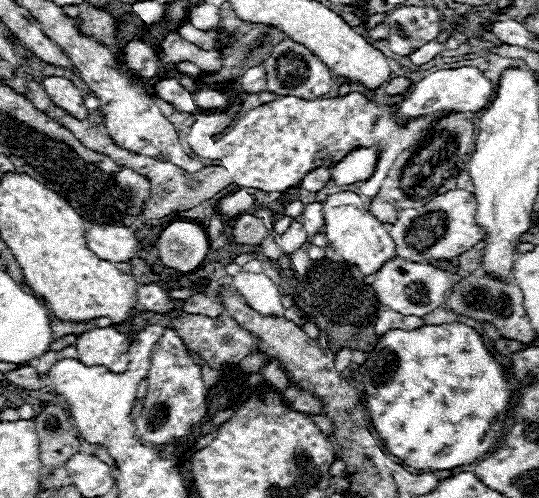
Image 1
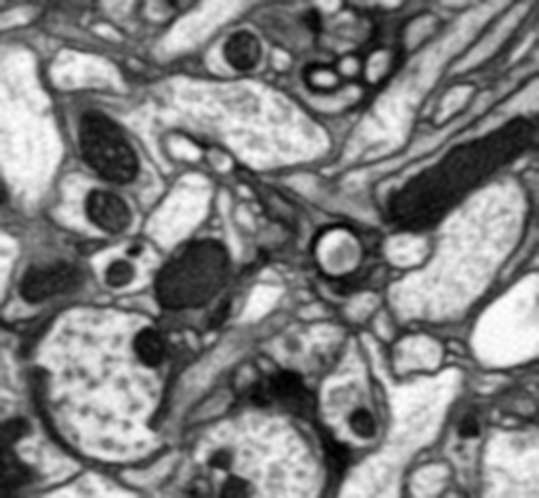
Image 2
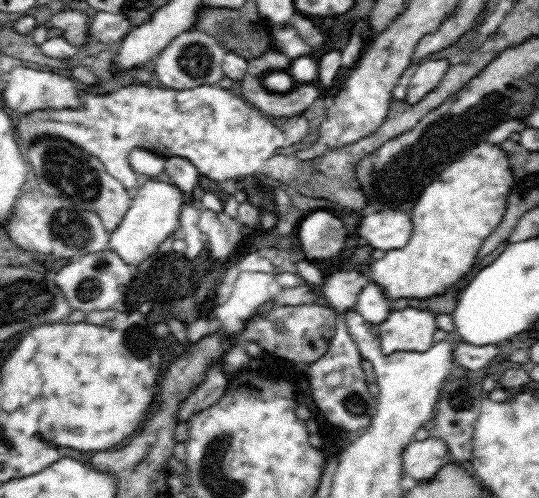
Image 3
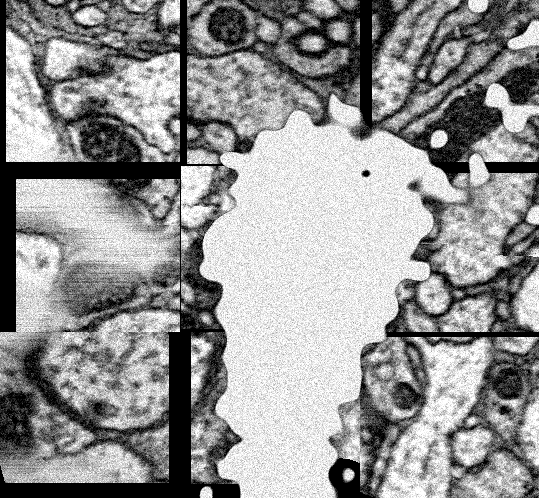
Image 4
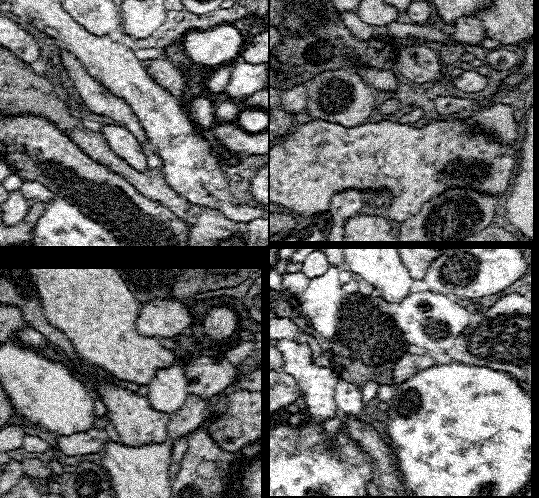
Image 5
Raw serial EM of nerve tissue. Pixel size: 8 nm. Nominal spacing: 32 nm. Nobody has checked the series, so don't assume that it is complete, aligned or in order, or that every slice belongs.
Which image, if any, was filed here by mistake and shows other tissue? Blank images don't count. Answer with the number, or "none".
none

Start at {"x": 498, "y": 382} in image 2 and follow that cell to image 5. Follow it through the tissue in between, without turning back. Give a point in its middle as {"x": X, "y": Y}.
{"x": 91, "y": 442}

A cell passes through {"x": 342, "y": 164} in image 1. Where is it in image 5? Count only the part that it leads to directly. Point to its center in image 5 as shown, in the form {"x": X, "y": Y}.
{"x": 383, "y": 198}

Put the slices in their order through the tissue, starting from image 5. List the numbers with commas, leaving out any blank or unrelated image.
5, 4, 3, 2, 1

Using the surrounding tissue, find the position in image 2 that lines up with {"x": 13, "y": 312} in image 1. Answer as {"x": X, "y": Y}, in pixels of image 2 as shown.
{"x": 508, "y": 318}

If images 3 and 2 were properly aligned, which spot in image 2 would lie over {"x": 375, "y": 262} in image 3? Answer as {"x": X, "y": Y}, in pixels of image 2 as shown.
{"x": 390, "y": 282}

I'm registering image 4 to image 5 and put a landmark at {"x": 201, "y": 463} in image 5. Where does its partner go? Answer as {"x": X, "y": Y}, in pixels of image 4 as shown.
{"x": 392, "y": 366}

